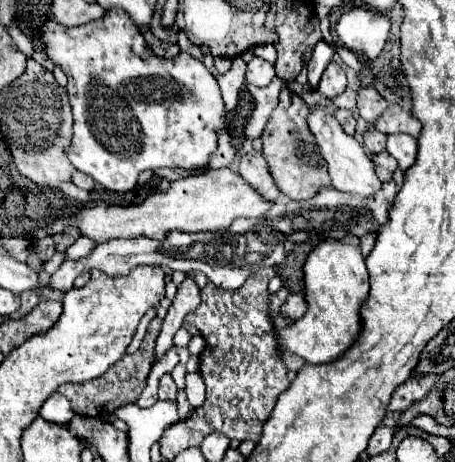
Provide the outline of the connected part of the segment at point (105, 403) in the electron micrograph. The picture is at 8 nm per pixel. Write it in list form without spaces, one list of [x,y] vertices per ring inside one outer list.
[[[152,319],[152,323],[148,325],[146,337],[140,345],[140,349],[132,355],[124,355],[122,361],[114,363],[102,377],[88,381],[88,383],[78,383],[78,385],[62,385],[58,391],[70,399],[74,411],[78,415],[86,415],[86,417],[96,417],[96,415],[106,415],[112,413],[114,409],[128,405],[128,403],[136,403],[142,389],[146,387],[146,377],[152,369],[152,361],[154,361],[154,337],[158,335],[158,329],[162,325],[162,319]]]

